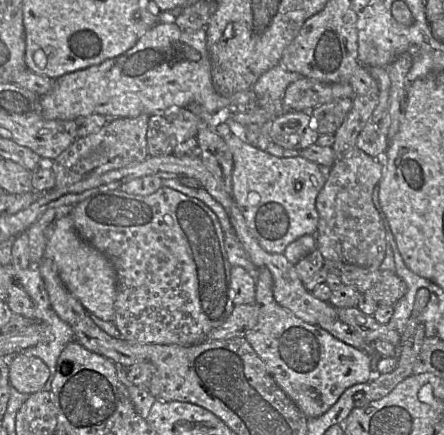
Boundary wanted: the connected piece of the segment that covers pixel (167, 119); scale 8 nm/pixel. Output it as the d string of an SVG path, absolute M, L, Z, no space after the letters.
M169 108L152 114L148 118L146 141L149 156L165 156L173 153L174 148L191 137L196 137L203 121L186 108Z

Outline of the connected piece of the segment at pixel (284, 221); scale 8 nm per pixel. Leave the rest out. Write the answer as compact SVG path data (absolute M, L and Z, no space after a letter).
M226 122L210 125L210 129L223 138L231 151L232 197L261 247L270 253L283 253L299 237L315 235L319 219L316 198L327 179L326 171L301 156L276 157L246 143Z

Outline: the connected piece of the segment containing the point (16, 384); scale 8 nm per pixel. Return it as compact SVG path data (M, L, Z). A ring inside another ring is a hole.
M22 352L8 358L9 382L20 393L30 395L44 389L49 368L40 359Z

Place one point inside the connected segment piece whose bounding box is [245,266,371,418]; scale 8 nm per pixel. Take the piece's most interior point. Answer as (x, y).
(310, 365)

